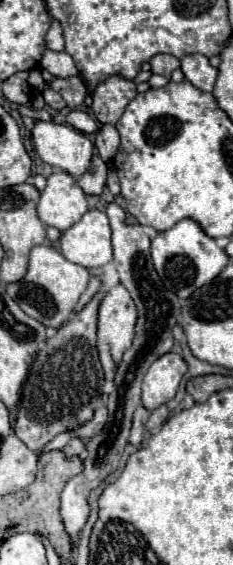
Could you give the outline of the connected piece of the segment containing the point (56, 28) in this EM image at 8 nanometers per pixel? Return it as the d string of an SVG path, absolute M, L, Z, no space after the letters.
M52 21L52 27L46 33L46 47L50 51L64 51L64 35L62 25L58 25L58 21Z

